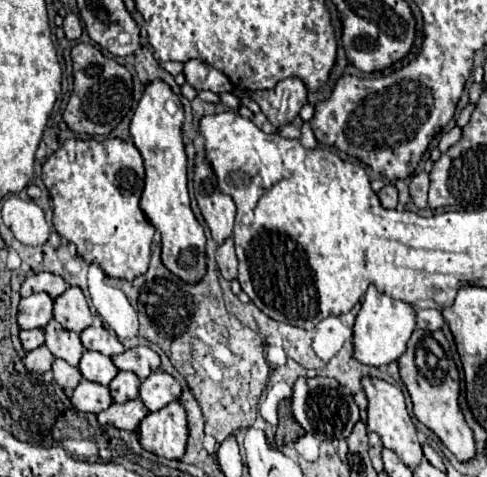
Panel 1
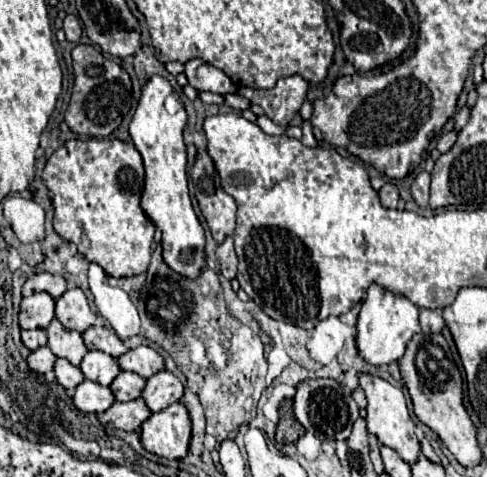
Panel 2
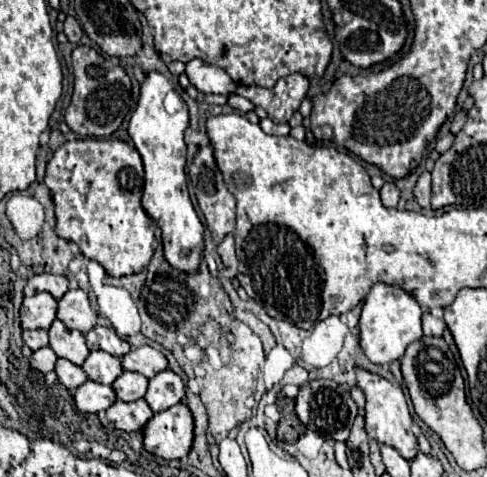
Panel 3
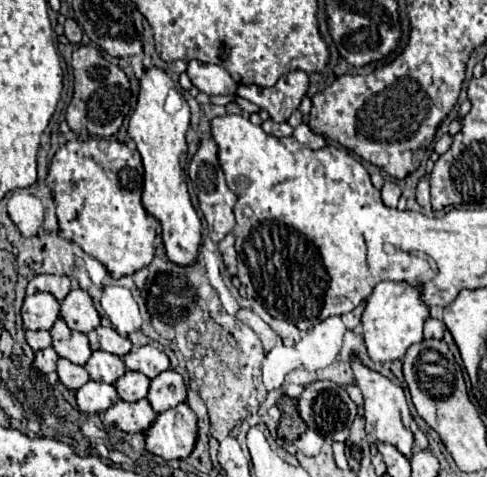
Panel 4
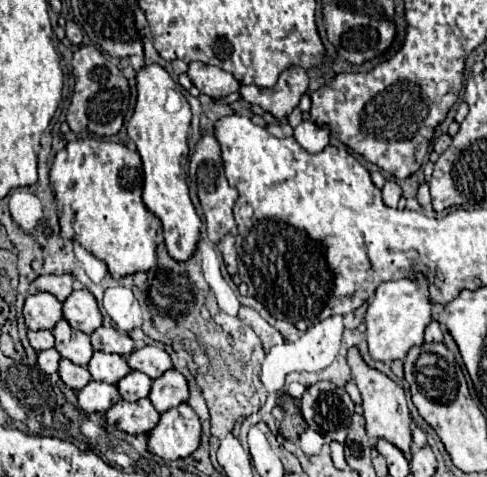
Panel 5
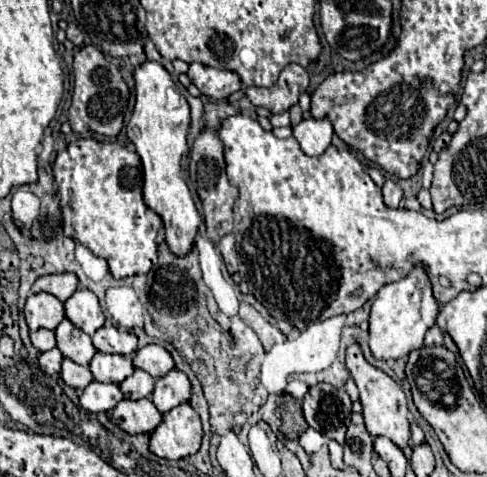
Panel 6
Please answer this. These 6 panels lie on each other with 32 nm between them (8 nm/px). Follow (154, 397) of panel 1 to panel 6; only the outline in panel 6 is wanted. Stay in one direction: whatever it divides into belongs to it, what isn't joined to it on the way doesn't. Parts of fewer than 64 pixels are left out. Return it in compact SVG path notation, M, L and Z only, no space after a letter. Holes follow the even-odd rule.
M170 370L166 376L158 378L152 390L152 402L162 414L188 402L188 396L192 396L190 380L180 370Z

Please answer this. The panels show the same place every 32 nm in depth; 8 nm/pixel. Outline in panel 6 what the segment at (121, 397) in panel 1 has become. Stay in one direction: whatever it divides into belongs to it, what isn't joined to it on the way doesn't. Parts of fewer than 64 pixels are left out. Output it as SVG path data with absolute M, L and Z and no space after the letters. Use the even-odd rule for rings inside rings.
M134 370L134 374L128 376L126 380L122 380L118 386L120 386L124 398L128 398L128 400L140 400L140 398L146 398L146 396L152 394L154 382L156 380L152 380L152 376L148 376L146 372Z

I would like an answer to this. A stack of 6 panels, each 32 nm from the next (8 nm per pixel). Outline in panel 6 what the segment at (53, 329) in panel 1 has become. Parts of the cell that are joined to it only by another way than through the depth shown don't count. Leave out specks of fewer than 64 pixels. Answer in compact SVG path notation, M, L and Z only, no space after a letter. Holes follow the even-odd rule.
M66 318L58 324L54 334L56 334L56 348L62 352L64 358L80 366L90 364L92 356L96 354L96 348L92 348L92 338L88 334L80 332L78 328L72 328L72 322Z

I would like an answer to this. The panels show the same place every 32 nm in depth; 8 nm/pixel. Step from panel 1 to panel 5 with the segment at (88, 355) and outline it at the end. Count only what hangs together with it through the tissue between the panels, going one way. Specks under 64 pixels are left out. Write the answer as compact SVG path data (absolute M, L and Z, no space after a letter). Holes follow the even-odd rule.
M94 352L86 368L92 374L92 380L108 384L116 384L120 378L124 378L130 372L124 356L106 354L106 352Z

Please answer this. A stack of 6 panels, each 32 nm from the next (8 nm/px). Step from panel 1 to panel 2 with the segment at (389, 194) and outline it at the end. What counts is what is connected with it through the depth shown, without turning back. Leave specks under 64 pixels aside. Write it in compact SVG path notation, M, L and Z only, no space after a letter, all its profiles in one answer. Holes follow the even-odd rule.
M392 182L384 184L378 194L380 194L380 202L382 202L384 208L396 208L396 204L398 204L398 188Z

